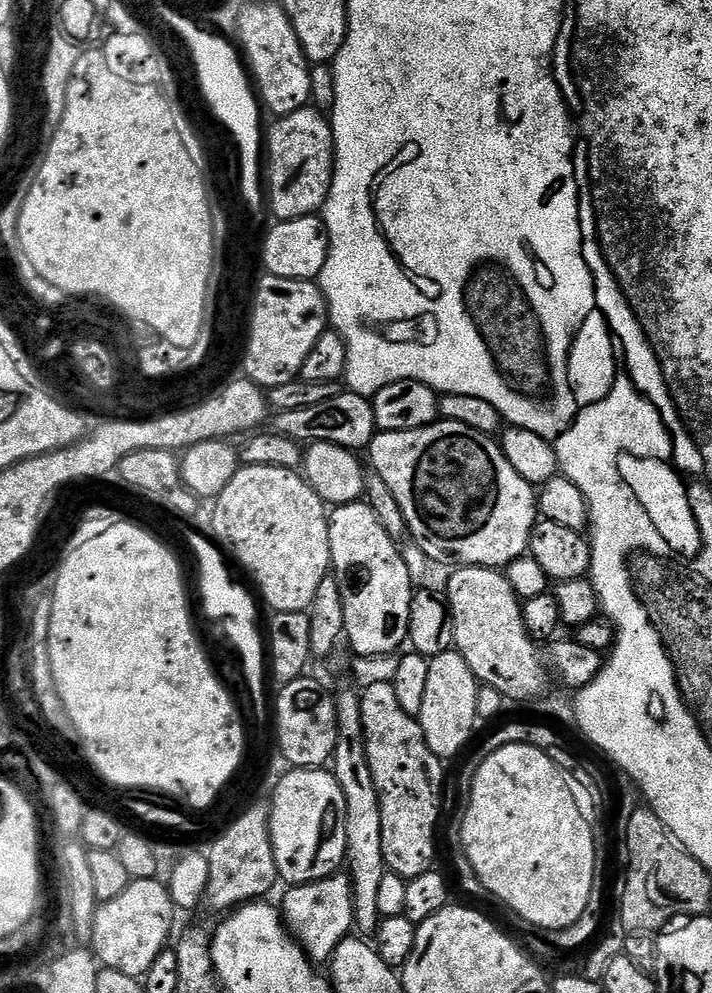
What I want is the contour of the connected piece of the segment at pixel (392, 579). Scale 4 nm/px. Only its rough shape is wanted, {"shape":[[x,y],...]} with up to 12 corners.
{"shape":[[371,504],[331,509],[346,644],[390,656],[414,585]]}

